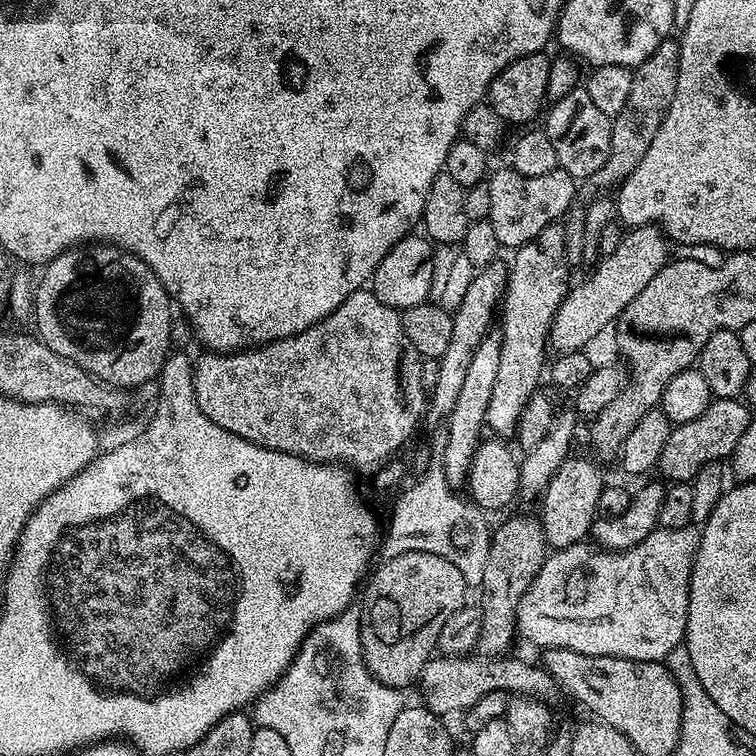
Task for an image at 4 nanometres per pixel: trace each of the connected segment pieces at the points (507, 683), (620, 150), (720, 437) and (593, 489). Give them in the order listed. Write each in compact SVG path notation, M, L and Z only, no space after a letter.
M483 654L467 656L433 655L420 672L418 689L423 707L429 708L441 718L448 718L451 712L463 713L465 708L474 706L482 694L491 694L493 690L502 690L512 696L528 696L532 700L547 701L547 696L558 692L558 685L547 668L539 663L531 664L528 660L519 660L513 654L499 658L489 658Z
M675 39L664 40L646 58L646 62L636 65L632 81L630 82L630 95L626 106L622 106L620 113L611 117L612 137L610 138L610 154L606 162L597 172L590 174L579 185L578 196L584 202L591 202L601 195L619 189L621 184L634 174L634 166L642 162L646 150L650 150L650 142L654 142L654 134L658 134L658 126L666 118L670 110L670 102L674 102L674 94L678 90L678 74L680 73L680 46Z
M713 399L712 405L698 418L694 418L694 422L673 427L670 438L666 438L658 472L669 476L669 481L672 482L690 482L696 477L698 470L705 468L707 464L727 461L742 439L742 434L746 434L746 426L754 418L753 413L748 411L749 405L743 399Z
M569 458L562 462L539 501L538 519L544 531L545 545L549 549L579 544L591 533L592 523L598 519L598 494L602 494L604 487L604 472L594 461Z

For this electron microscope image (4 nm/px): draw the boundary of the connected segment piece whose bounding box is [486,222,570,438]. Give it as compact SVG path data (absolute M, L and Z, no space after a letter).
M557 222L546 226L538 238L526 242L522 247L515 249L513 260L510 260L508 269L508 287L504 290L502 311L498 316L498 331L500 333L500 354L498 356L498 378L494 378L494 391L490 393L490 406L486 417L486 428L489 433L500 438L512 438L516 435L518 418L522 418L522 406L526 406L528 399L537 395L540 384L540 375L545 375L544 351L549 351L548 335L552 329L554 318L562 306L564 297L570 287L568 271L570 265L566 256L566 238L564 225Z

